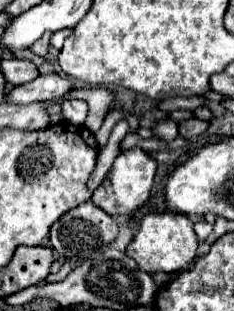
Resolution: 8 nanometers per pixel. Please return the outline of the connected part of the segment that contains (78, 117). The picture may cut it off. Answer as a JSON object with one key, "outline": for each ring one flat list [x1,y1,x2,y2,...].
{"outline":[[72,99,72,101,64,101,62,103,62,111,64,111,64,119,70,121,72,125,82,125,88,113,88,105,84,101]]}

